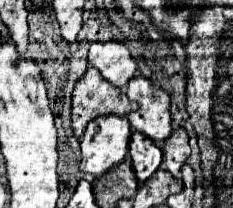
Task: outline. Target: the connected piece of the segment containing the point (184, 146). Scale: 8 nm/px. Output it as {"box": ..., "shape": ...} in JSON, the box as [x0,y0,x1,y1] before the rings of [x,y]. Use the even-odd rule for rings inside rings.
{"box":[162,129,190,177],"shape":[[[176,129],[170,133],[170,137],[162,145],[164,153],[164,167],[170,171],[174,177],[180,177],[180,169],[184,161],[190,157],[190,145],[188,145],[188,135],[184,129]]]}

